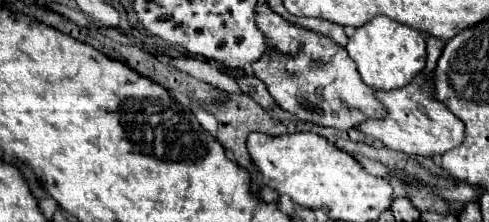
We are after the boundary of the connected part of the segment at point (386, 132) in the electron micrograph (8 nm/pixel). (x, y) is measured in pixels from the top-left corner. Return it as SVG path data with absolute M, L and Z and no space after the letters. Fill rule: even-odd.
M419 72L413 82L409 82L403 88L395 90L375 90L375 98L383 104L385 116L369 118L355 126L355 130L371 136L373 140L383 142L383 146L407 154L419 154L419 156L433 156L433 154L445 154L447 150L459 146L463 142L465 126L463 122L453 114L447 112L447 106L441 104L441 100L435 100L435 84L433 74L427 76L425 72Z

